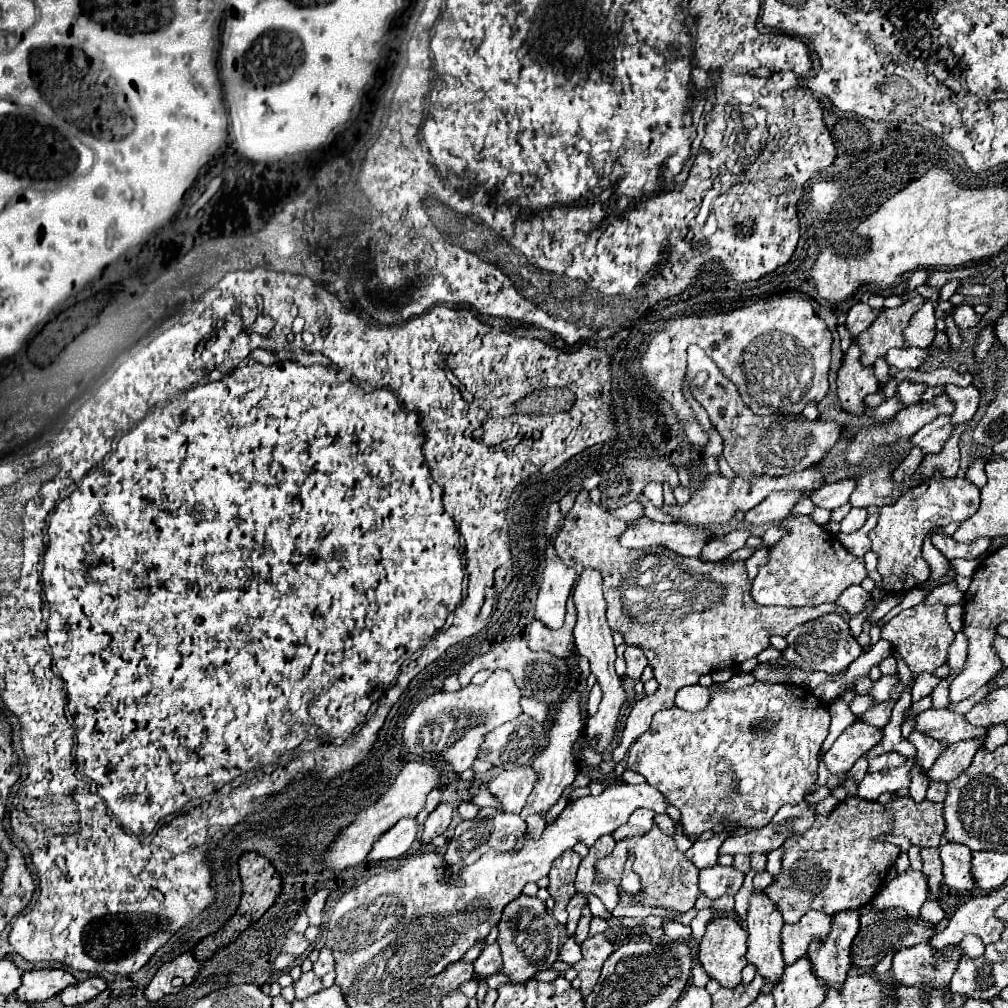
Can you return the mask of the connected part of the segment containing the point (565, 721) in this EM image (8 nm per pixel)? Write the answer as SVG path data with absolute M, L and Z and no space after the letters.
M574 691L570 695L566 695L562 699L562 703L554 705L554 725L550 729L550 743L548 747L536 755L536 759L532 761L534 771L538 773L540 781L534 787L534 791L530 793L524 809L520 811L520 817L528 817L528 815L544 815L564 793L564 789L574 781L576 777L576 763L574 763L574 755L572 755L572 747L578 741L578 737L582 735L582 717L580 717L580 707L578 707L580 695Z

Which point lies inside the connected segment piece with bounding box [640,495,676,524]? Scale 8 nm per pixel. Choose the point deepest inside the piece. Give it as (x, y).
(653, 513)

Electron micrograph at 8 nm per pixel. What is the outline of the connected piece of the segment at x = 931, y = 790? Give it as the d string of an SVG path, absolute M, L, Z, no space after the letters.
M932 783L928 787L928 801L934 801L934 803L942 803L944 797L946 797L946 783Z

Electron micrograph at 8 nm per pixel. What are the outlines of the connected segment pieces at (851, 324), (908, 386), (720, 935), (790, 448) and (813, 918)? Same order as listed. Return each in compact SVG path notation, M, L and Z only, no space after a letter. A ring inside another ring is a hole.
M856 303L856 305L848 311L848 319L846 319L846 329L850 331L850 337L856 339L864 329L868 329L868 327L872 325L874 319L876 319L876 315L870 311L868 305Z
M902 381L898 385L898 399L904 403L904 405L914 405L920 401L922 393L926 391L926 385L924 383L910 383L910 381Z
M718 917L708 923L706 935L700 941L698 961L708 973L708 977L718 981L720 987L734 989L740 985L740 973L746 967L746 939L748 939L748 933L732 917Z
M691 345L687 356L687 380L694 399L708 411L708 417L716 431L724 439L724 459L730 463L738 477L780 477L792 471L802 471L816 465L826 451L840 437L840 425L834 421L808 421L802 415L796 417L760 417L754 415L742 401L736 386L725 379L712 359L697 345ZM702 369L706 369L709 378L703 385L702 393L694 389L694 377Z
M808 911L798 923L784 925L782 953L784 953L786 965L792 965L800 957L806 957L810 941L828 937L830 929L832 929L832 917L820 911Z

